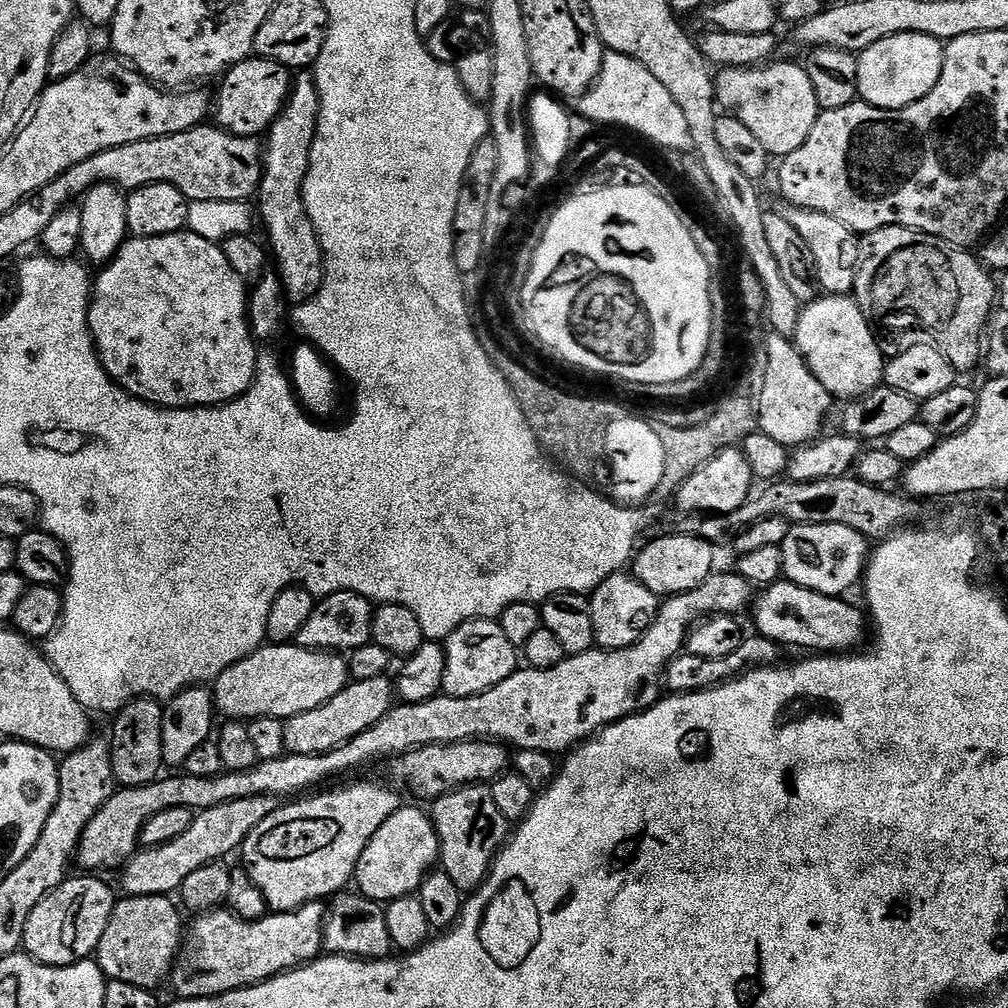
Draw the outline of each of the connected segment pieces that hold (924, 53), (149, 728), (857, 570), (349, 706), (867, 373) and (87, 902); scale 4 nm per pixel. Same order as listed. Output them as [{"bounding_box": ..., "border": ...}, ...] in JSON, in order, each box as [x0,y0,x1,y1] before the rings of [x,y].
[{"bounding_box":[858,34,944,110],"border":[[[894,34],[874,42],[865,52],[859,53],[858,66],[859,99],[875,108],[898,110],[926,98],[942,74],[944,44],[926,34]]]},{"bounding_box":[112,698,164,788],"border":[[[137,698],[125,704],[115,713],[112,724],[112,779],[125,788],[137,788],[140,784],[151,784],[157,779],[156,771],[164,764],[162,754],[162,718],[164,704],[158,700]]]},{"bounding_box":[780,524,870,597],"border":[[[797,524],[789,527],[786,538],[780,544],[782,550],[783,579],[791,584],[802,586],[806,590],[814,590],[818,594],[843,597],[852,587],[861,583],[865,567],[870,555],[870,541],[858,530],[850,530],[850,526],[837,524]]]},{"bounding_box":[284,675,394,756],"border":[[[387,675],[370,678],[370,682],[352,680],[330,702],[306,714],[291,716],[284,721],[285,753],[301,756],[302,754],[322,754],[344,744],[350,738],[357,737],[364,730],[370,730],[394,706],[394,684]]]},{"bounding_box":[794,294,886,402],"border":[[[824,294],[811,301],[801,311],[794,343],[804,356],[804,361],[810,366],[814,378],[818,378],[818,382],[822,382],[822,386],[826,386],[826,390],[833,398],[840,399],[841,396],[841,401],[847,402],[881,387],[886,357],[880,351],[873,325],[868,323],[851,295],[830,296]]]},{"bounding_box":[22,875,117,968],"border":[[[73,875],[61,882],[49,896],[42,898],[26,922],[22,948],[40,964],[61,968],[87,960],[95,953],[98,942],[102,942],[102,934],[106,934],[106,922],[110,922],[117,893],[112,893],[111,886],[96,877],[99,875],[80,875],[84,876]]]}]

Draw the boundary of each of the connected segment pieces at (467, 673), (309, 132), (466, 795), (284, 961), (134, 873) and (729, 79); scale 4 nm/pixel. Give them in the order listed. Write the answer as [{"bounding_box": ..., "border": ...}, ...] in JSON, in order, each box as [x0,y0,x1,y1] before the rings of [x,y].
[{"bounding_box":[442,620,518,698],"border":[[[496,620],[466,622],[443,641],[443,646],[446,654],[446,674],[442,674],[443,695],[470,698],[498,686],[498,682],[506,682],[510,674],[518,671],[518,650],[510,638],[506,638],[506,633]]]},{"bounding_box":[258,74,324,306],"border":[[[308,74],[297,75],[292,85],[292,95],[280,111],[280,117],[268,129],[262,148],[264,173],[258,193],[258,220],[264,223],[264,232],[268,235],[266,244],[274,268],[276,264],[276,272],[280,275],[280,284],[284,287],[283,299],[294,306],[318,294],[324,284],[324,255],[304,205],[304,179],[308,173],[310,146],[314,142],[319,109],[320,95],[316,92],[315,79]]]},{"bounding_box":[430,782,510,892],"border":[[[477,782],[455,788],[453,792],[431,801],[430,815],[440,839],[439,867],[450,874],[454,886],[458,886],[461,892],[475,892],[488,877],[492,861],[510,836],[510,822],[494,803],[491,787],[487,783]]]},{"bounding_box":[170,903,324,1000],"border":[[[323,903],[303,904],[294,912],[273,911],[260,920],[243,920],[231,910],[213,910],[191,921],[180,954],[172,966],[170,984],[184,1000],[204,1000],[261,984],[301,964],[310,964],[324,948]]]},{"bounding_box":[123,794,281,896],"border":[[[257,794],[197,811],[190,827],[179,838],[174,838],[174,842],[137,851],[123,865],[123,891],[129,896],[168,896],[175,893],[182,886],[182,882],[186,882],[188,875],[194,874],[194,870],[207,864],[227,861],[231,852],[239,853],[254,826],[258,826],[258,822],[266,822],[266,818],[270,818],[270,814],[274,814],[281,804],[279,795]]]},{"bounding_box":[715,63,821,158],"border":[[[799,63],[772,64],[750,68],[725,68],[715,73],[716,103],[727,115],[738,118],[747,129],[766,146],[769,157],[783,158],[794,154],[821,114],[818,97],[814,95],[814,86],[810,74]]]}]

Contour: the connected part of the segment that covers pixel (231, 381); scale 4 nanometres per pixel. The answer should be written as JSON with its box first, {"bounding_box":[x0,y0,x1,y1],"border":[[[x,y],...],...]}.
{"bounding_box":[88,230,258,408],"border":[[[187,230],[165,236],[129,238],[116,251],[116,257],[103,265],[99,272],[100,277],[95,277],[94,280],[94,299],[88,306],[88,331],[92,333],[92,342],[101,364],[124,391],[148,404],[155,404],[158,408],[211,408],[237,400],[251,386],[256,378],[258,344],[253,329],[252,332],[248,329],[248,296],[244,293],[246,281],[234,274],[230,262],[226,262],[223,247],[217,241],[198,238],[198,234]]]}

